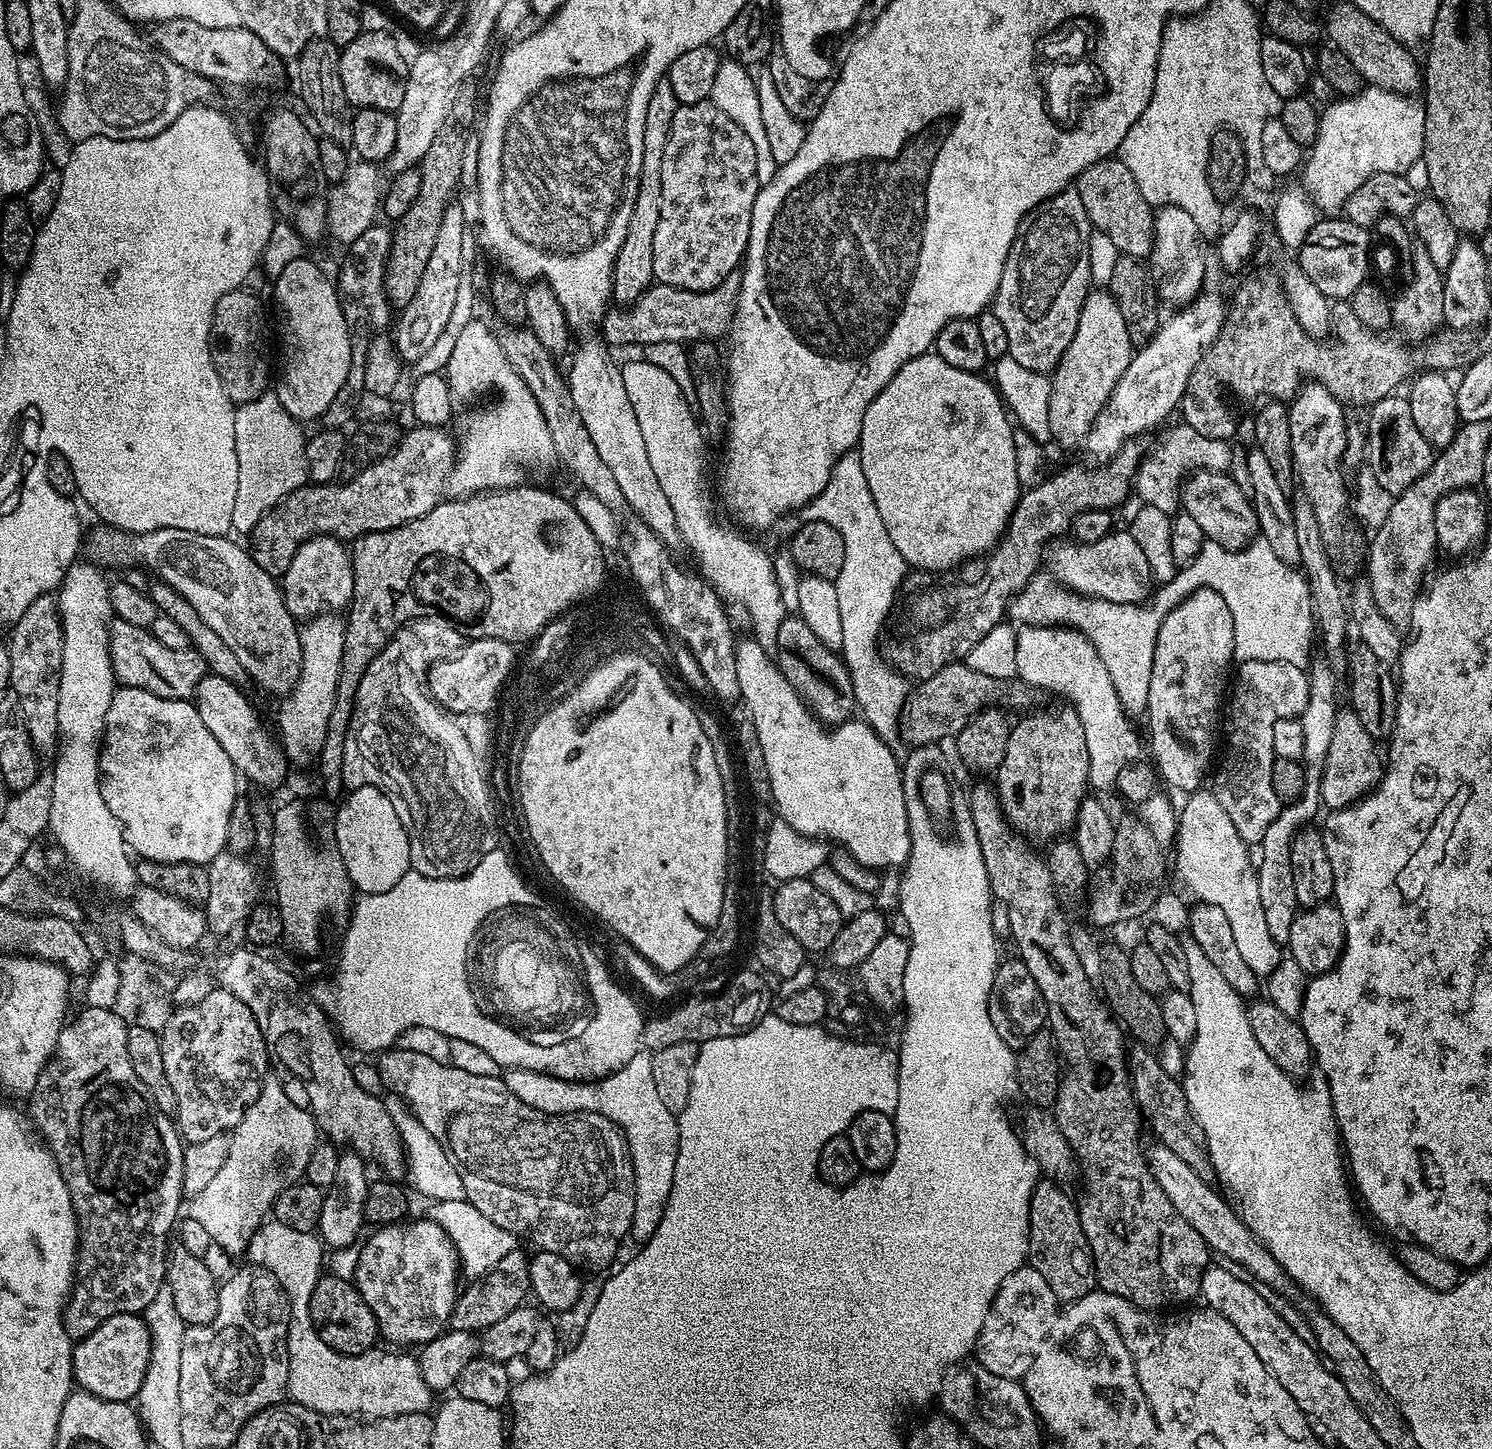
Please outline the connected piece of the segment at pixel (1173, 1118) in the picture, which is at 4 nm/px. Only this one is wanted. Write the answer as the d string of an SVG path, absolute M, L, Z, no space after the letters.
M1136 1046L1126 1056L1128 1062L1128 1078L1132 1081L1132 1092L1136 1096L1136 1104L1140 1107L1143 1119L1152 1127L1155 1139L1165 1144L1186 1166L1194 1169L1199 1176L1207 1177L1210 1172L1208 1149L1204 1143L1204 1131L1192 1117L1190 1106L1184 1097L1181 1081L1175 1076L1166 1074L1160 1065L1160 1057L1151 1047Z

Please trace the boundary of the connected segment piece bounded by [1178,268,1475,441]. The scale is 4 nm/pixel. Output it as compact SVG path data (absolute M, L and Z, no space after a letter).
M1260 268L1250 273L1233 294L1232 305L1227 305L1224 325L1217 340L1205 352L1188 380L1178 407L1179 415L1184 415L1183 423L1208 438L1227 441L1236 428L1236 420L1224 405L1220 388L1229 388L1244 400L1263 398L1288 402L1300 391L1301 384L1315 381L1326 386L1338 401L1371 406L1393 395L1396 387L1417 370L1448 374L1451 368L1464 370L1475 361L1472 344L1460 340L1457 331L1452 336L1433 332L1411 352L1407 343L1399 339L1387 340L1380 336L1384 334L1360 322L1348 306L1341 308L1341 312L1337 311L1334 316L1336 341L1324 344L1328 342L1308 336L1306 330L1298 326L1298 318L1294 318L1294 310L1290 310L1290 302L1280 284L1279 271Z

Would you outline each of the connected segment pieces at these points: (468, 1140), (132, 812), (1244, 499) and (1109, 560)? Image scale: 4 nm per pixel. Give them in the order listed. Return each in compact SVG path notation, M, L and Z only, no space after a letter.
M388 1050L380 1058L378 1067L385 1089L393 1088L396 1091L393 1093L406 1101L422 1126L430 1130L430 1134L443 1137L453 1161L460 1169L460 1177L472 1174L498 1186L510 1186L510 1190L514 1186L514 1190L526 1190L558 1200L564 1200L564 1190L572 1190L576 1186L582 1188L582 1184L592 1186L590 1202L586 1208L586 1228L580 1228L578 1234L566 1232L562 1238L558 1238L552 1228L542 1230L538 1232L542 1250L546 1246L558 1246L558 1250L568 1250L570 1246L590 1246L590 1240L598 1242L600 1246L614 1246L614 1242L618 1242L618 1234L631 1233L634 1218L634 1170L624 1133L614 1122L599 1112L567 1112L565 1116L542 1114L526 1106L526 1102L514 1098L501 1077L468 1074L465 1070L456 1069L452 1063L439 1064L434 1062L434 1058L426 1058L426 1054L414 1054L414 1050Z
M117 687L114 698L110 702L110 710L106 714L106 722L102 733L102 747L100 749L100 793L106 798L106 806L110 806L110 814L118 818L120 829L124 832L124 843L141 860L154 862L194 862L207 865L216 855L225 851L228 839L226 825L230 823L230 810L234 810L234 802L238 798L236 792L238 773L235 766L226 758L226 750L218 746L214 734L206 730L206 722L198 718L195 703L186 700L171 700L158 698L158 694L150 694L144 688Z
M1194 471L1183 483L1180 493L1183 511L1201 526L1205 537L1227 548L1244 548L1257 539L1259 522L1248 494L1243 493L1227 471Z
M1114 530L1093 544L1078 544L1075 539L1061 538L1048 545L1046 568L1064 588L1114 603L1143 604L1154 588L1146 556L1128 530Z

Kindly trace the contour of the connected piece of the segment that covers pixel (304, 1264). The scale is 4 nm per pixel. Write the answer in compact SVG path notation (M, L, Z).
M264 1222L253 1234L246 1253L253 1265L262 1266L272 1273L288 1293L291 1308L288 1392L291 1399L325 1416L381 1420L402 1414L427 1413L434 1393L430 1386L426 1386L420 1361L415 1355L403 1356L400 1350L373 1350L357 1356L343 1356L322 1342L310 1318L310 1294L322 1275L320 1263L324 1260L323 1251L319 1235L290 1230L290 1226L285 1224Z

